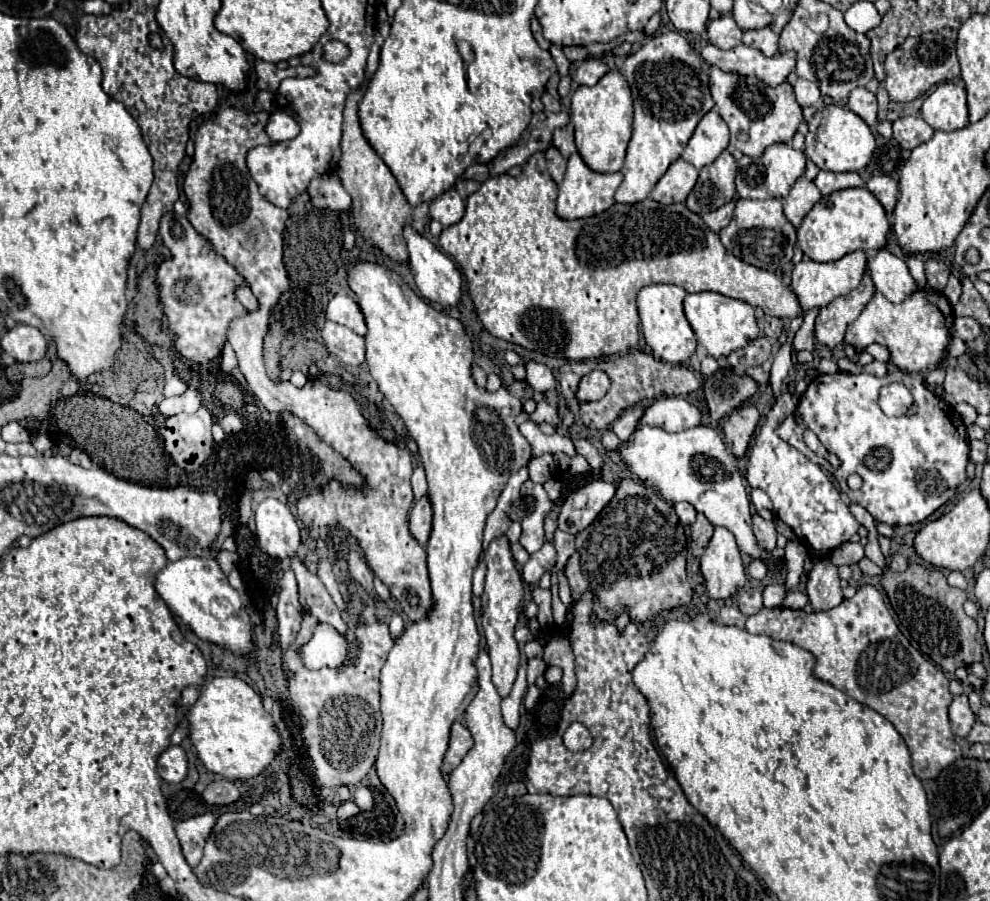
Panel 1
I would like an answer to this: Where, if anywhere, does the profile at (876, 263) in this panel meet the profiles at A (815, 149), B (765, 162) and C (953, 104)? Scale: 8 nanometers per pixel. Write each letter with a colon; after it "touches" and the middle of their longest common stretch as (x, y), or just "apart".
A: apart
B: apart
C: apart

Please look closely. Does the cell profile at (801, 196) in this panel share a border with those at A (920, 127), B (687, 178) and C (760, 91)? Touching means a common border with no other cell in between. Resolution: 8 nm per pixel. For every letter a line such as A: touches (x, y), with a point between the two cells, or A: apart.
A: apart
B: apart
C: apart

